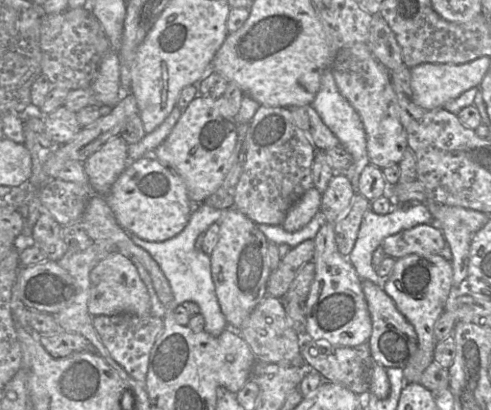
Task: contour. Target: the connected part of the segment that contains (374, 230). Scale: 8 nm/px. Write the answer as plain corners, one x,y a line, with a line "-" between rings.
422,203
395,206
393,211
384,215
377,214
370,209
363,218
353,251
345,258
352,263
358,276
362,280
370,280
383,288
386,278
377,275
372,263
372,256
376,248
381,246
388,236
397,234
403,230
411,229
420,224
431,224
434,223
434,221
434,217
428,207

